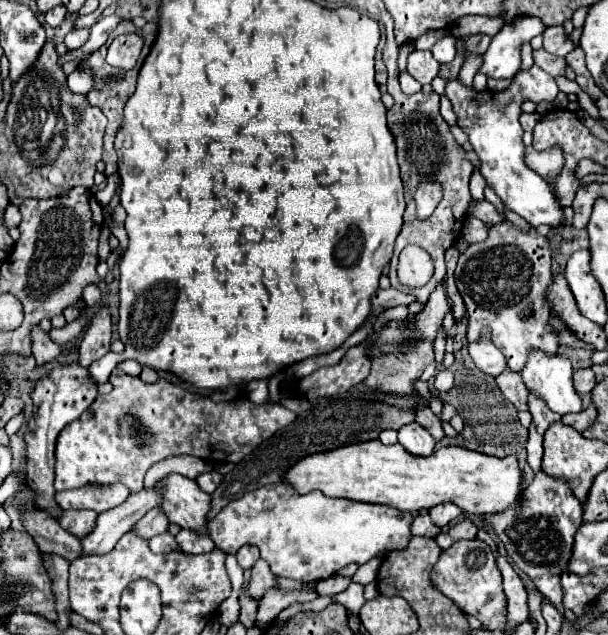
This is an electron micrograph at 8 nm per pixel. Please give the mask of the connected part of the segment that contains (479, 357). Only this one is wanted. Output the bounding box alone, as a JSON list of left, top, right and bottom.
[470,337,508,377]

